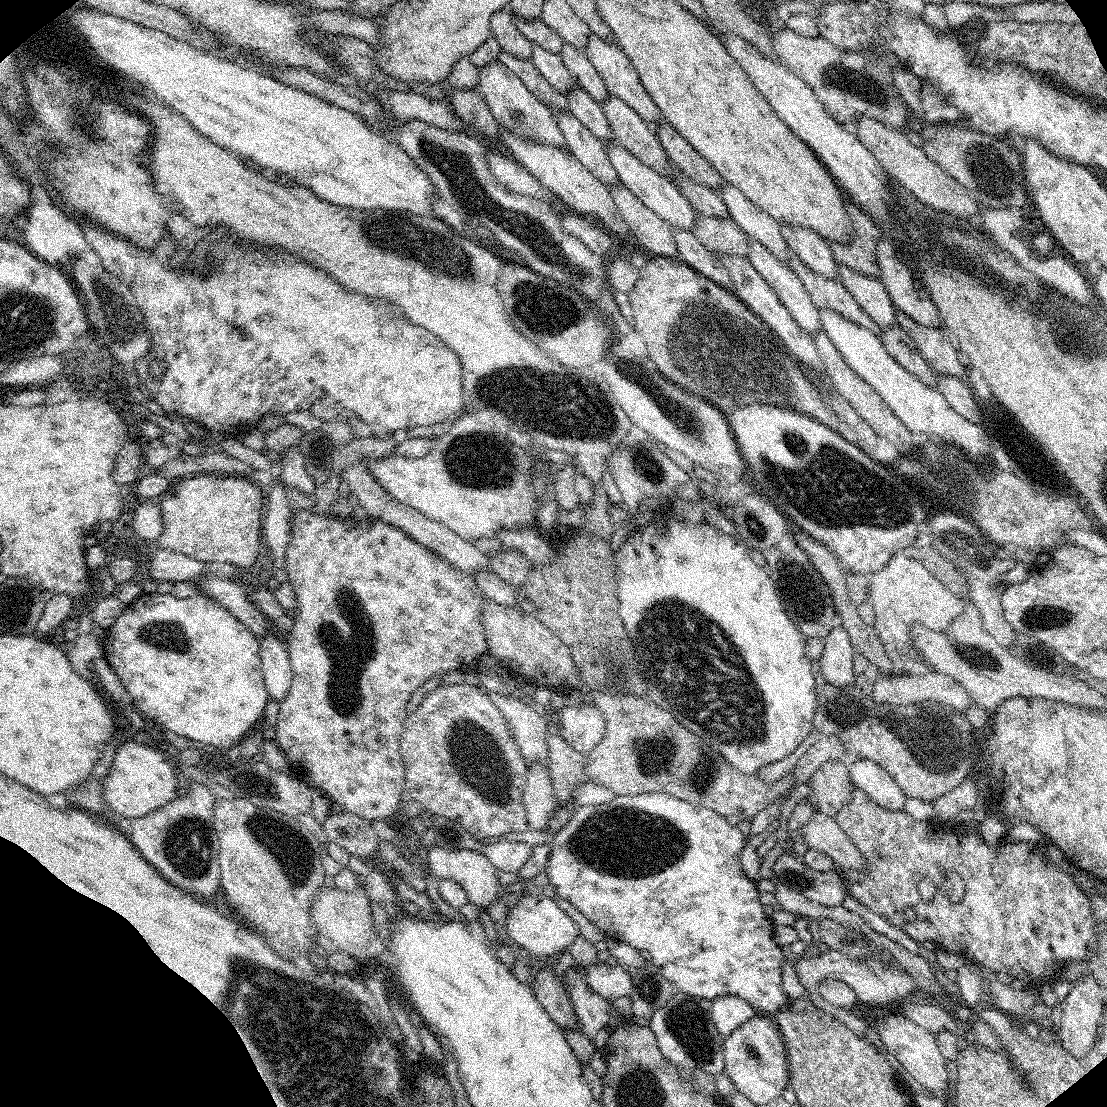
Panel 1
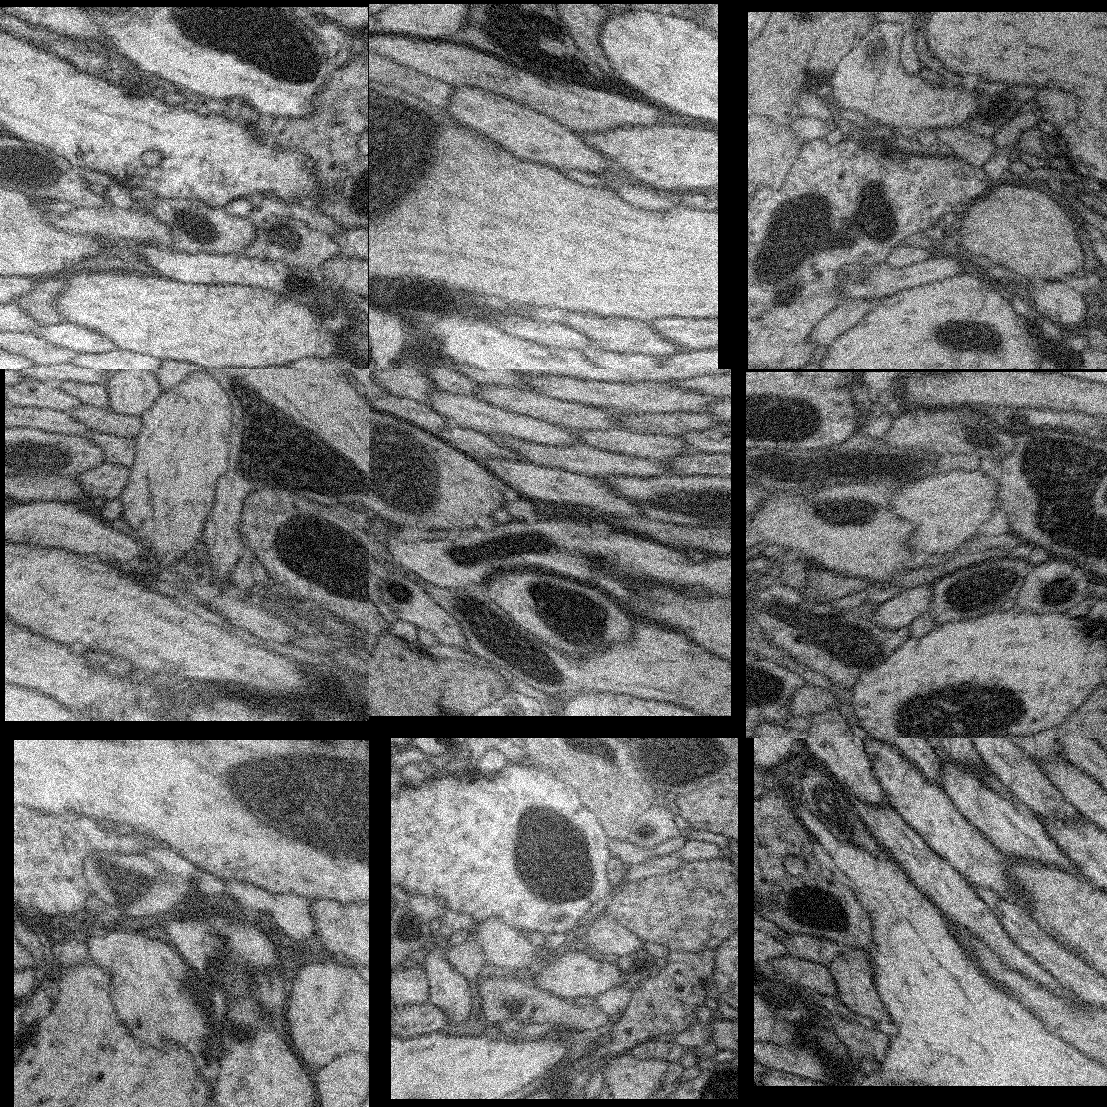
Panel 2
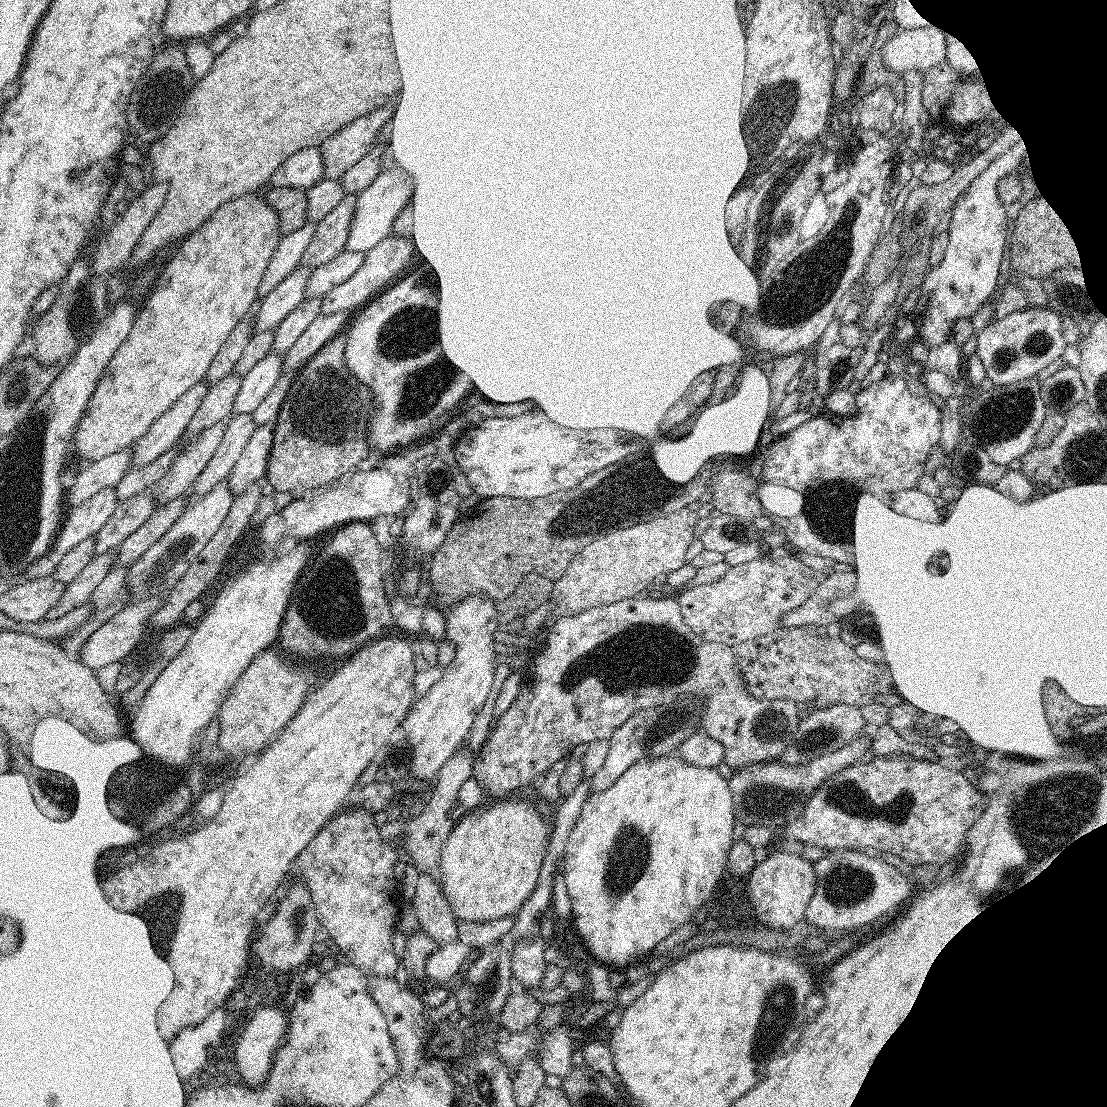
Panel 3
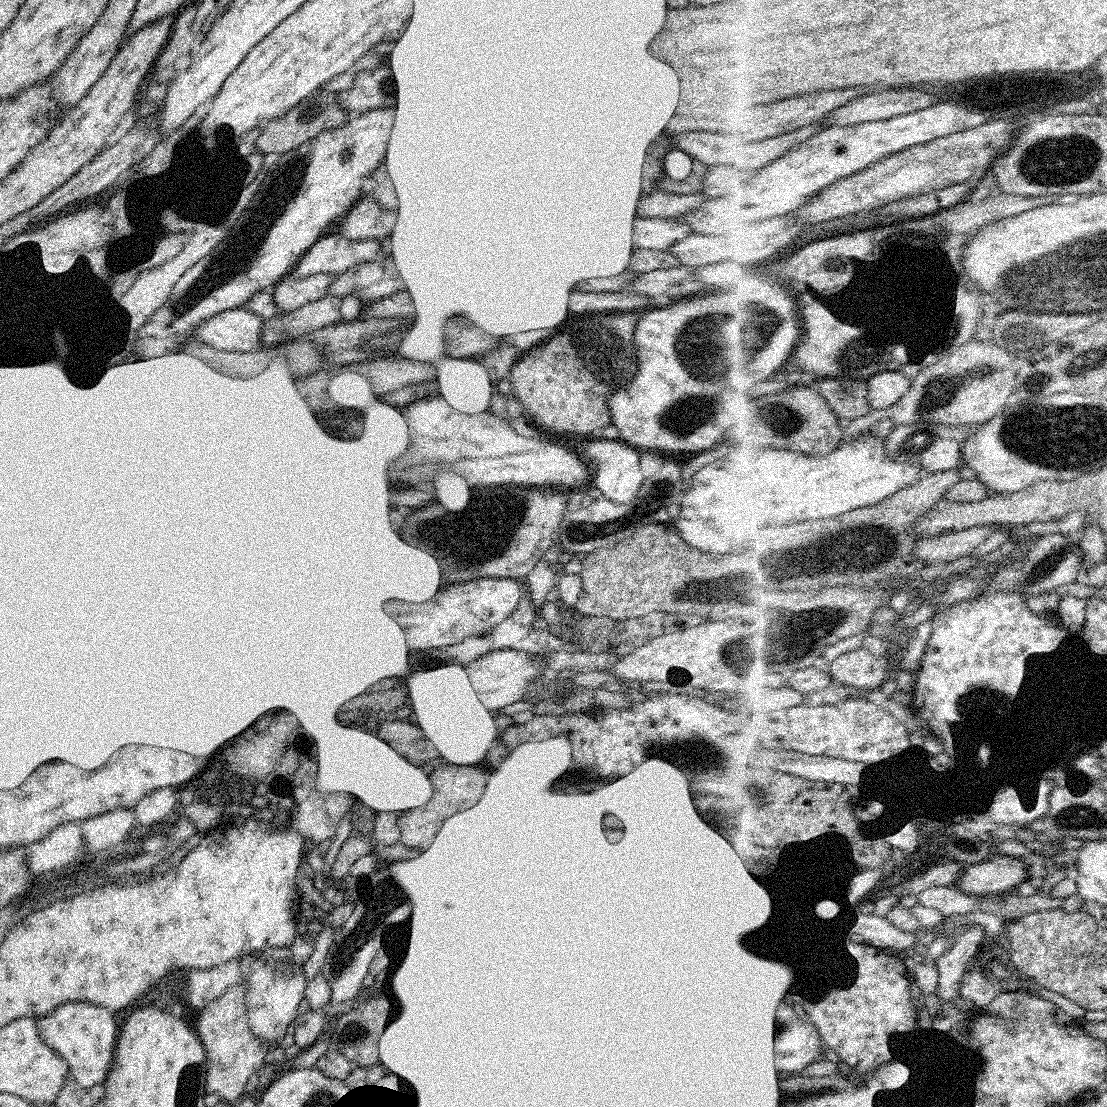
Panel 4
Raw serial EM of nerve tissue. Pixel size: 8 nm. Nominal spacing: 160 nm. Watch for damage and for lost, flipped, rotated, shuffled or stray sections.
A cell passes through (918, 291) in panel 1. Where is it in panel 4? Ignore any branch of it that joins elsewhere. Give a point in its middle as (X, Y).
(715, 149)

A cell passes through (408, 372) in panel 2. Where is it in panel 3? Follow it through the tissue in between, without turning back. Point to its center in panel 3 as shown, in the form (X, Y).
(286, 335)

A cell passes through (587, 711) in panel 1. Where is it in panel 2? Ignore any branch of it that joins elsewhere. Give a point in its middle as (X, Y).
(659, 823)

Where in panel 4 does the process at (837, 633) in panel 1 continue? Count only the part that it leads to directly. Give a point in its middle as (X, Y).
(885, 389)

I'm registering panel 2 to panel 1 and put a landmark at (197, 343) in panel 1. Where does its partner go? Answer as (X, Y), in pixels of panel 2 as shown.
(52, 835)

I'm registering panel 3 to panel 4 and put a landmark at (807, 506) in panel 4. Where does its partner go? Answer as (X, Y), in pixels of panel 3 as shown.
(595, 456)

